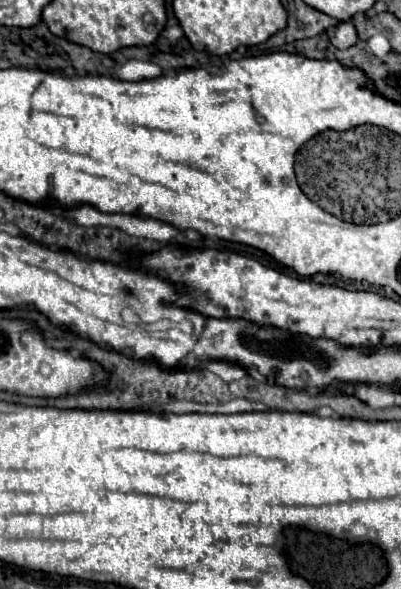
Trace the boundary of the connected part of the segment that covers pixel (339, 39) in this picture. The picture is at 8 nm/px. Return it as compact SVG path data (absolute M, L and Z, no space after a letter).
M339 23L337 27L329 27L325 33L327 33L331 45L337 49L347 49L357 43L357 31L351 23Z

